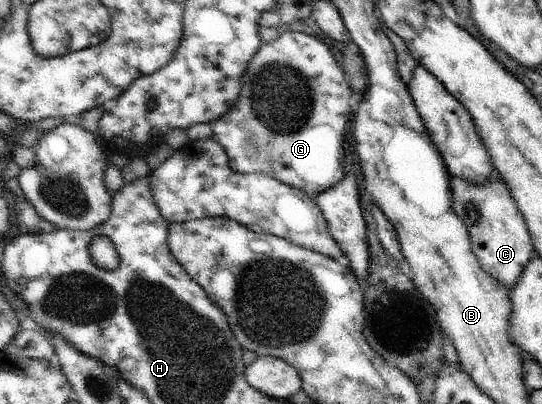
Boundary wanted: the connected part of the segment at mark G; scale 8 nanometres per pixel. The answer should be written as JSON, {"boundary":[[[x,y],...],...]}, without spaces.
{"boundary":[[[296,32],[281,33],[277,40],[263,43],[259,52],[251,58],[241,78],[241,92],[233,108],[209,124],[188,128],[189,140],[217,142],[221,148],[225,148],[229,166],[239,174],[265,174],[283,184],[299,188],[312,197],[323,194],[331,186],[339,184],[346,175],[343,170],[343,134],[347,126],[347,114],[353,114],[349,108],[353,92],[338,64],[332,50],[314,36]]]}

